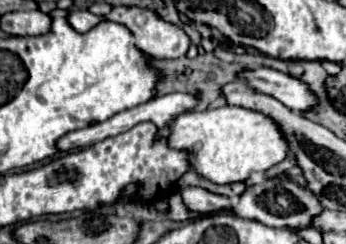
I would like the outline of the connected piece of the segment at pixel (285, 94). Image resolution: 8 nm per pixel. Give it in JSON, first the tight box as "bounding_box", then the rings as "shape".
{"bounding_box":[238,67,318,111],"shape":[[[262,67],[254,71],[244,71],[238,77],[256,91],[276,97],[292,111],[312,111],[318,105],[318,95],[308,87],[308,83],[288,73]]]}

